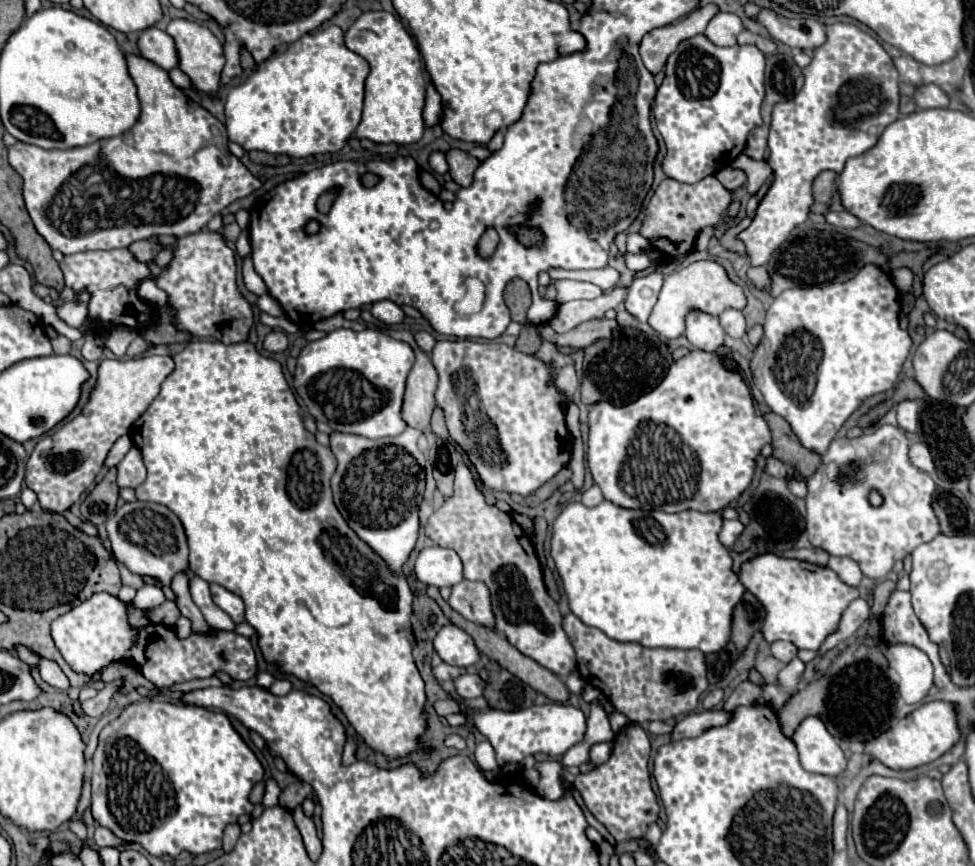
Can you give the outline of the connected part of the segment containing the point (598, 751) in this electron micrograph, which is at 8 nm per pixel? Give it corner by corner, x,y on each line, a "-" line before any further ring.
612,742
592,744
592,748
590,748
590,760
592,760
592,764
594,766
604,764
610,758
610,752
612,752

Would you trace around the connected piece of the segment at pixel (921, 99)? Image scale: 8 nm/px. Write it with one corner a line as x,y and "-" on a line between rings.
922,84
914,90
914,102
918,108
946,108
948,96
946,92
936,84

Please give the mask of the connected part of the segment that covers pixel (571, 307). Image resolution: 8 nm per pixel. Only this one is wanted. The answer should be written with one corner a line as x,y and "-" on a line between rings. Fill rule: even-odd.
616,286
612,288
608,294
596,298
596,300
572,300
572,302
564,302
560,304
554,320
550,322
550,326
562,334
568,332
572,328
576,328
578,324
592,320
592,318
602,318
606,310
618,306
628,294
628,286

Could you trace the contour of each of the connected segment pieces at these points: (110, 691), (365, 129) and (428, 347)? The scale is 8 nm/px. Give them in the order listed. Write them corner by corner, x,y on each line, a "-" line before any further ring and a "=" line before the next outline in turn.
108,684
106,688
102,688
94,698
90,700
84,700
82,702
82,710
88,714
88,716
102,716
106,710
108,710
108,704
110,704
110,698
114,696
114,686
=
384,10
364,12
348,28
344,42
346,48
356,52
370,64
362,122
358,124
352,138
368,138
378,144
414,144
416,140
420,140
424,134
422,108
426,94
426,76
420,52
402,20
=
421,331
415,334
415,340
418,346
425,351
426,353
430,354
435,343
436,339
429,333
425,331

